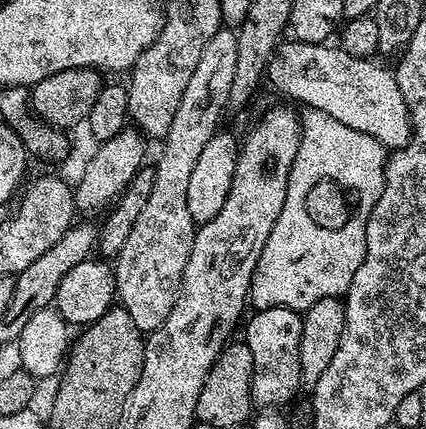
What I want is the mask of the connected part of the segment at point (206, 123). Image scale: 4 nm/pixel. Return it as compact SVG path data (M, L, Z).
M221 27L213 39L205 43L205 51L201 51L201 59L197 59L197 67L193 75L189 75L189 84L185 87L185 95L181 95L177 115L173 115L167 136L162 138L163 150L159 153L159 162L153 165L153 191L141 215L137 215L137 223L133 223L129 239L125 239L125 247L121 247L118 257L114 258L118 304L129 311L129 319L137 323L139 332L144 335L157 331L157 327L169 319L173 303L177 303L185 263L189 263L189 251L193 251L197 228L195 220L189 215L189 175L193 175L193 167L205 143L220 132L219 120L229 109L236 67L236 30Z

